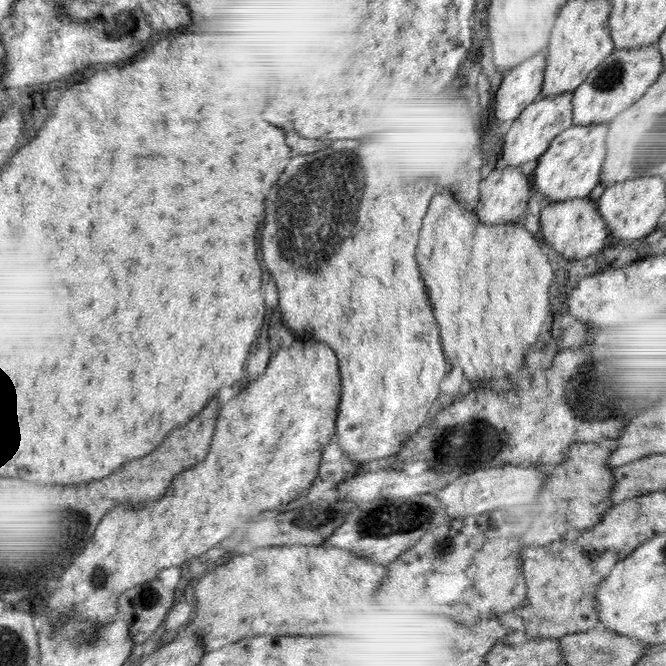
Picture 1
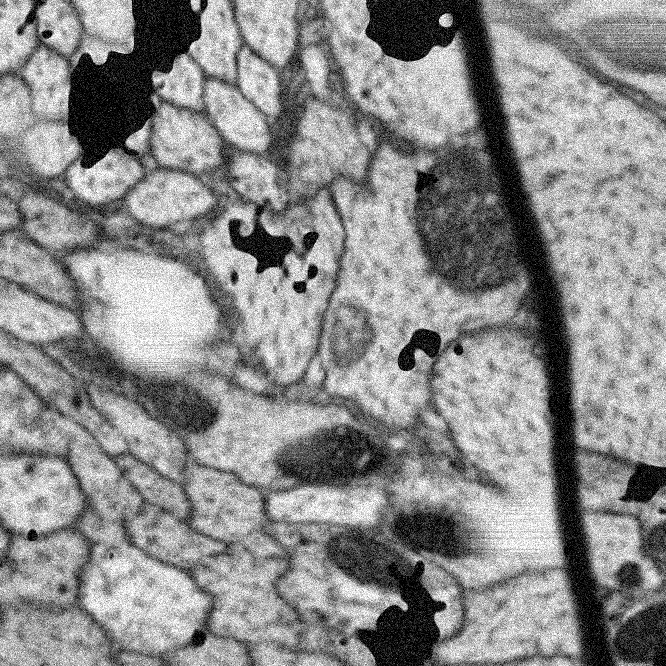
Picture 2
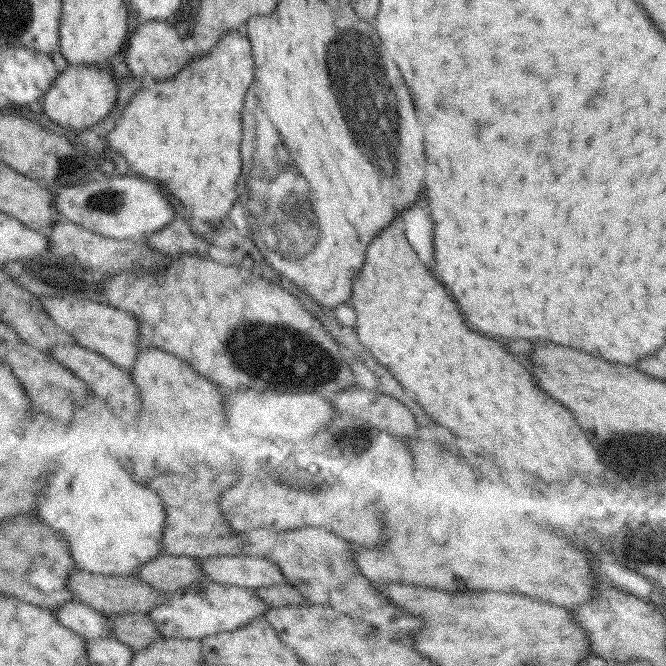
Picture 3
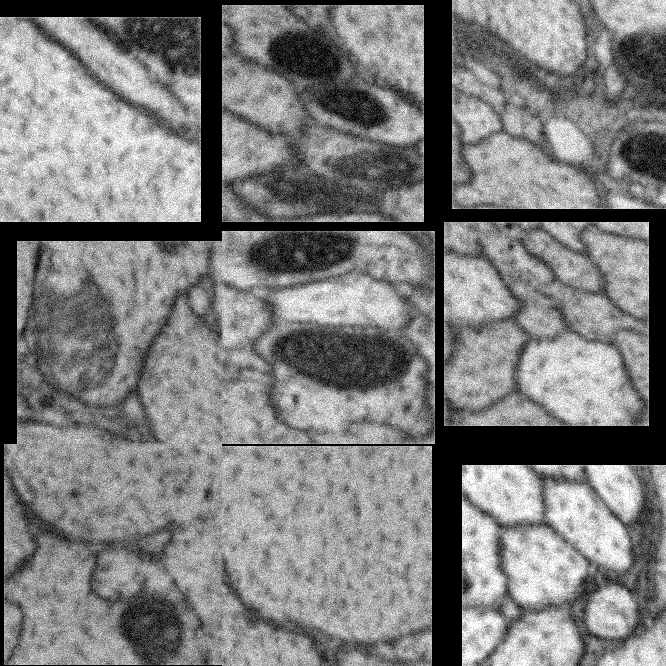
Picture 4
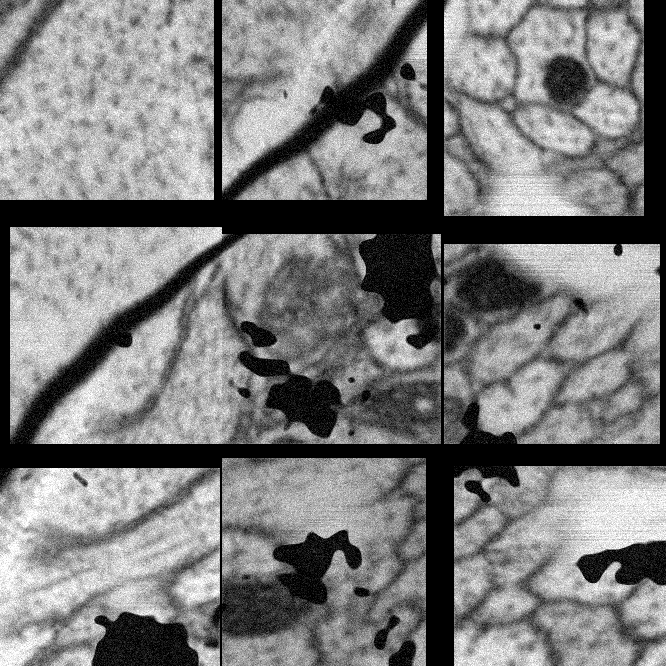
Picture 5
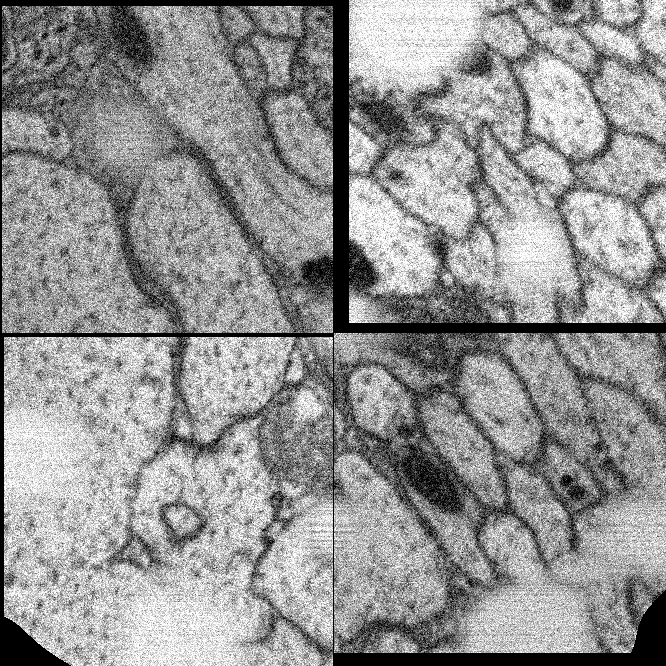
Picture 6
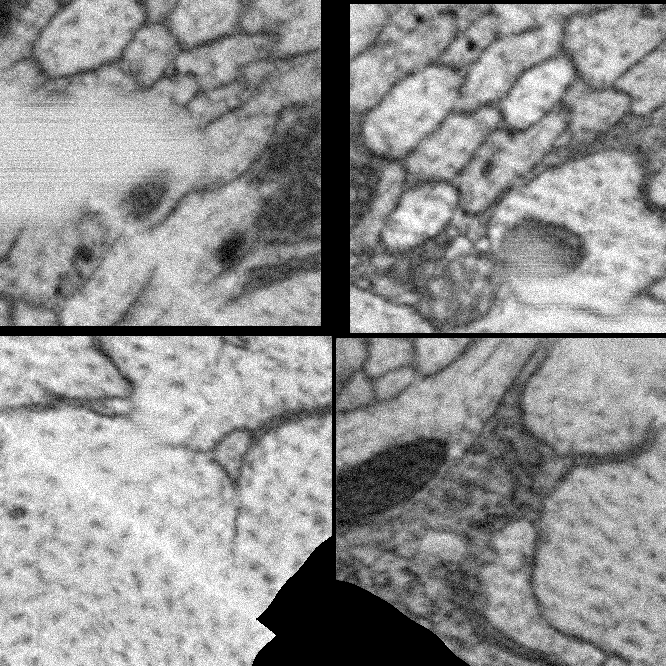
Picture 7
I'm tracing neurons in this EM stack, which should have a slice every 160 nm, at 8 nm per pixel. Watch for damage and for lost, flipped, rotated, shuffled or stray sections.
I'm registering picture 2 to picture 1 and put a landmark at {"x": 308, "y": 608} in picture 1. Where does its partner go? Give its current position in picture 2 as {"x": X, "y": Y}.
{"x": 498, "y": 633}

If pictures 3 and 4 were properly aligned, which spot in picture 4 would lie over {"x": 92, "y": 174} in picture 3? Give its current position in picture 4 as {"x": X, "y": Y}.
{"x": 316, "y": 64}

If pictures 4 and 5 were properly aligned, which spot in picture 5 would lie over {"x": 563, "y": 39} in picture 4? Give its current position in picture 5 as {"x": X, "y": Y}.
{"x": 46, "y": 545}

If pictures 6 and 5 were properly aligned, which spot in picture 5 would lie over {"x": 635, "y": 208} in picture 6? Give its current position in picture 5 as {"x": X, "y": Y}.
{"x": 583, "y": 618}

